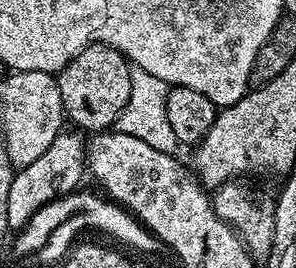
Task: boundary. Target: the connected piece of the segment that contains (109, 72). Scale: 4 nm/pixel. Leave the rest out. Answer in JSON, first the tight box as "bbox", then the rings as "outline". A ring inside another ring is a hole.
{"bbox":[57,44,132,134],"outline":[[[91,44],[81,50],[77,58],[73,58],[57,73],[64,117],[76,129],[91,134],[110,129],[129,102],[132,69],[127,57],[113,50],[113,46]]]}

